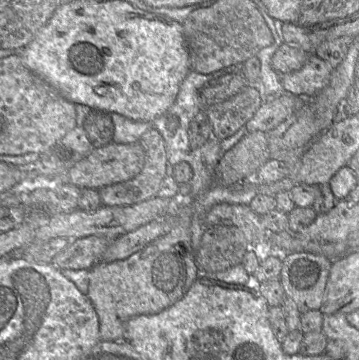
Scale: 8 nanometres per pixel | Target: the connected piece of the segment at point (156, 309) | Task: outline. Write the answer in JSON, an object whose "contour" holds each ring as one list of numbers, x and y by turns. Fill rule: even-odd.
{"contour":[[191,196,184,199,177,219,162,236,124,259,99,261,89,269,86,295,97,313,101,340,125,342,125,327,129,319,159,313,170,307,199,277,191,242,193,202]]}

